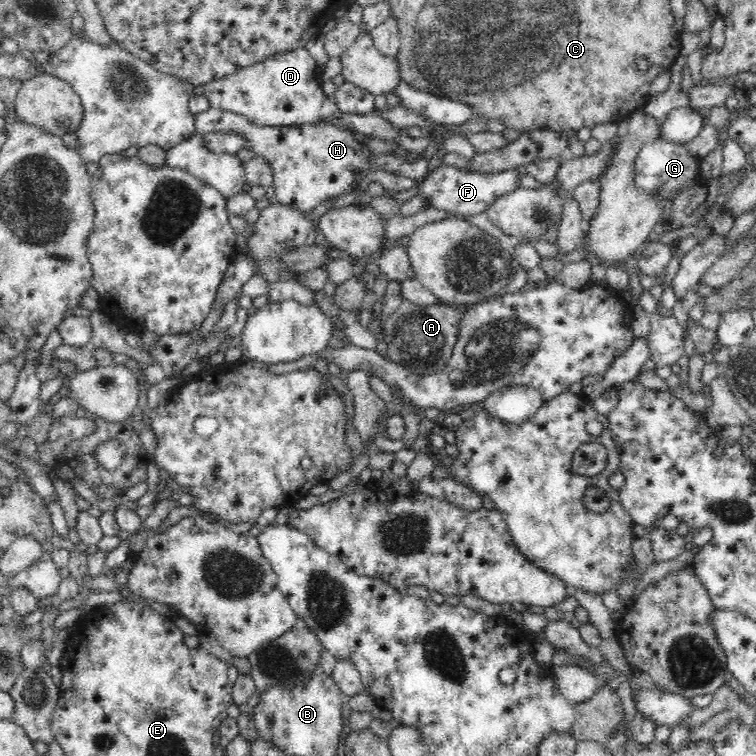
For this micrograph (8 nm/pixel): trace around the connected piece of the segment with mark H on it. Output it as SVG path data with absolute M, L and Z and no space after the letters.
M210 107L201 113L196 113L195 131L200 136L207 136L209 133L227 133L238 135L245 138L245 148L250 149L255 156L265 158L273 168L273 186L275 187L275 195L278 203L282 203L300 209L304 212L310 212L310 208L318 206L326 196L332 194L342 194L348 184L352 182L352 174L356 168L364 166L364 158L368 154L368 148L363 143L358 144L354 133L345 130L339 124L334 124L333 121L316 121L310 124L294 124L290 126L260 126L254 125L244 115L236 114L232 111L218 110Z

